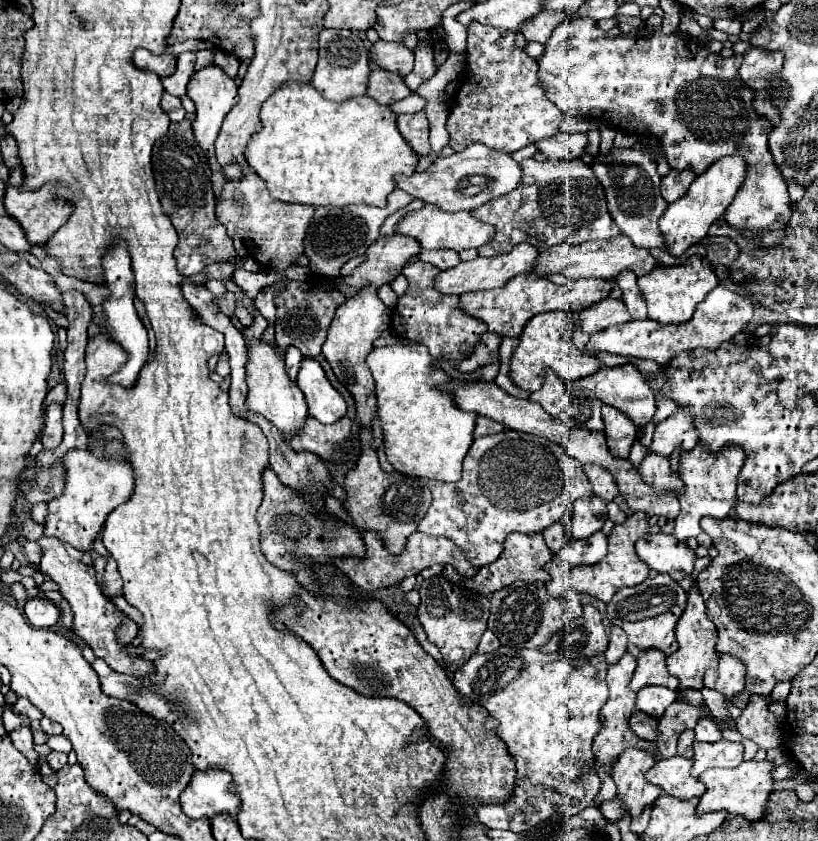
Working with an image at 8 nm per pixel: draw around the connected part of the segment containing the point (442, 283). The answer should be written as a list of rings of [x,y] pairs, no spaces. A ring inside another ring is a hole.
[[[525,243],[525,245],[517,245],[513,251],[509,251],[505,255],[499,255],[499,257],[477,257],[473,261],[459,263],[453,269],[441,271],[435,277],[435,287],[437,287],[439,293],[445,293],[445,295],[463,295],[463,293],[471,293],[471,291],[497,289],[497,287],[503,287],[515,275],[529,271],[531,265],[535,263],[537,255],[539,255],[539,249],[531,247],[529,243]]]

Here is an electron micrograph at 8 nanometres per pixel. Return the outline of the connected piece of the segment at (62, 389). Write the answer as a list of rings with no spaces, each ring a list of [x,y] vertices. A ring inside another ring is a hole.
[[[61,381],[61,383],[57,383],[45,398],[43,409],[49,406],[49,403],[59,403],[59,405],[63,405],[65,403],[65,397],[67,397],[67,385],[65,385],[65,381]]]

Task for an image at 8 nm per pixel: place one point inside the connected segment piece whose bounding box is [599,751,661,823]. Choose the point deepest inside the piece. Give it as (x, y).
(633, 794)

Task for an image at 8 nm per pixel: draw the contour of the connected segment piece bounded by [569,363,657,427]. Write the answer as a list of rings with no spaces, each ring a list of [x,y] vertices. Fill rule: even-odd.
[[[631,363],[617,365],[617,367],[601,367],[597,373],[571,383],[569,387],[571,389],[589,389],[603,405],[611,405],[611,407],[619,409],[621,413],[625,413],[635,423],[635,427],[645,427],[657,411],[653,391],[649,391],[649,387],[645,387],[643,375]]]

